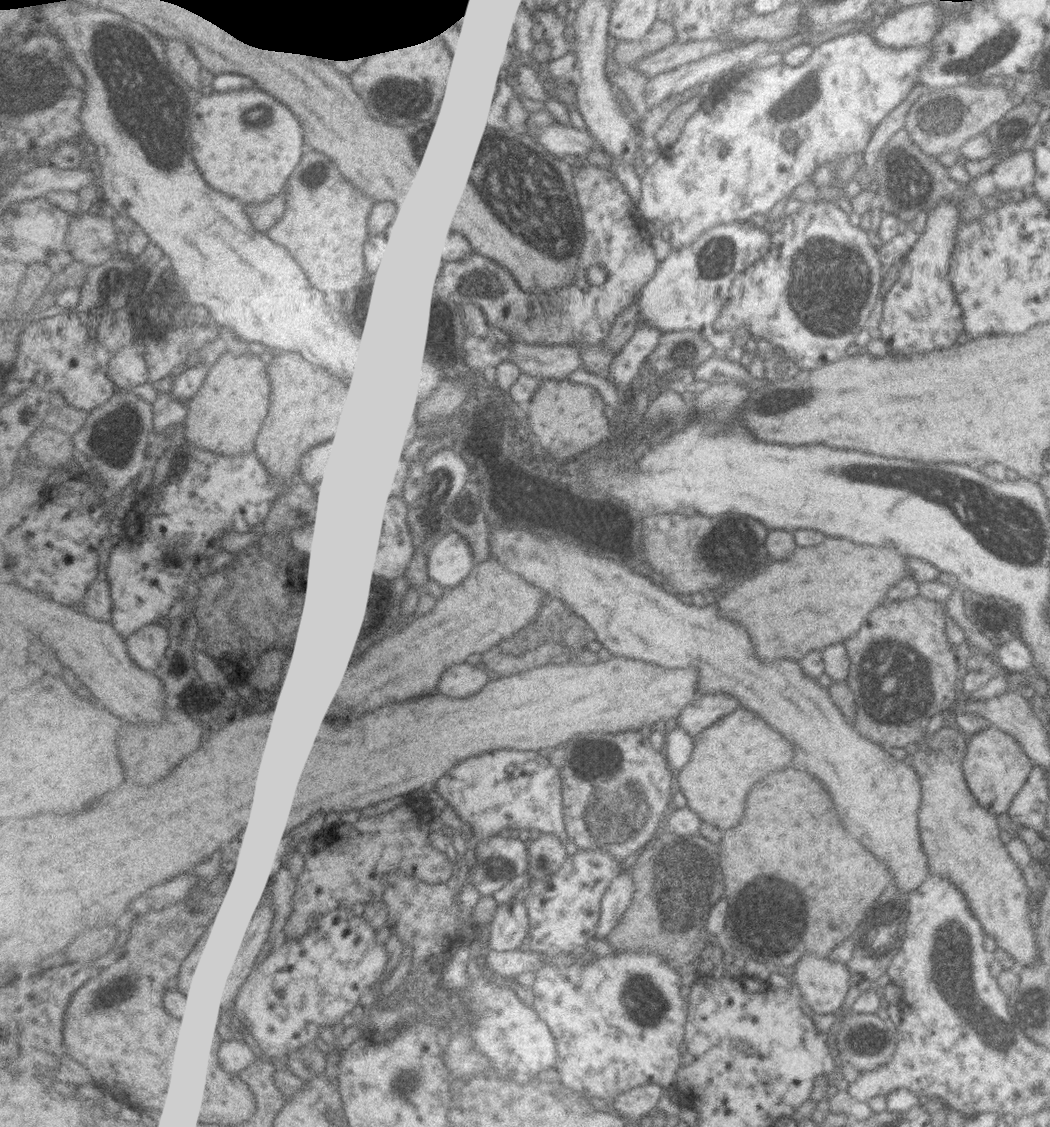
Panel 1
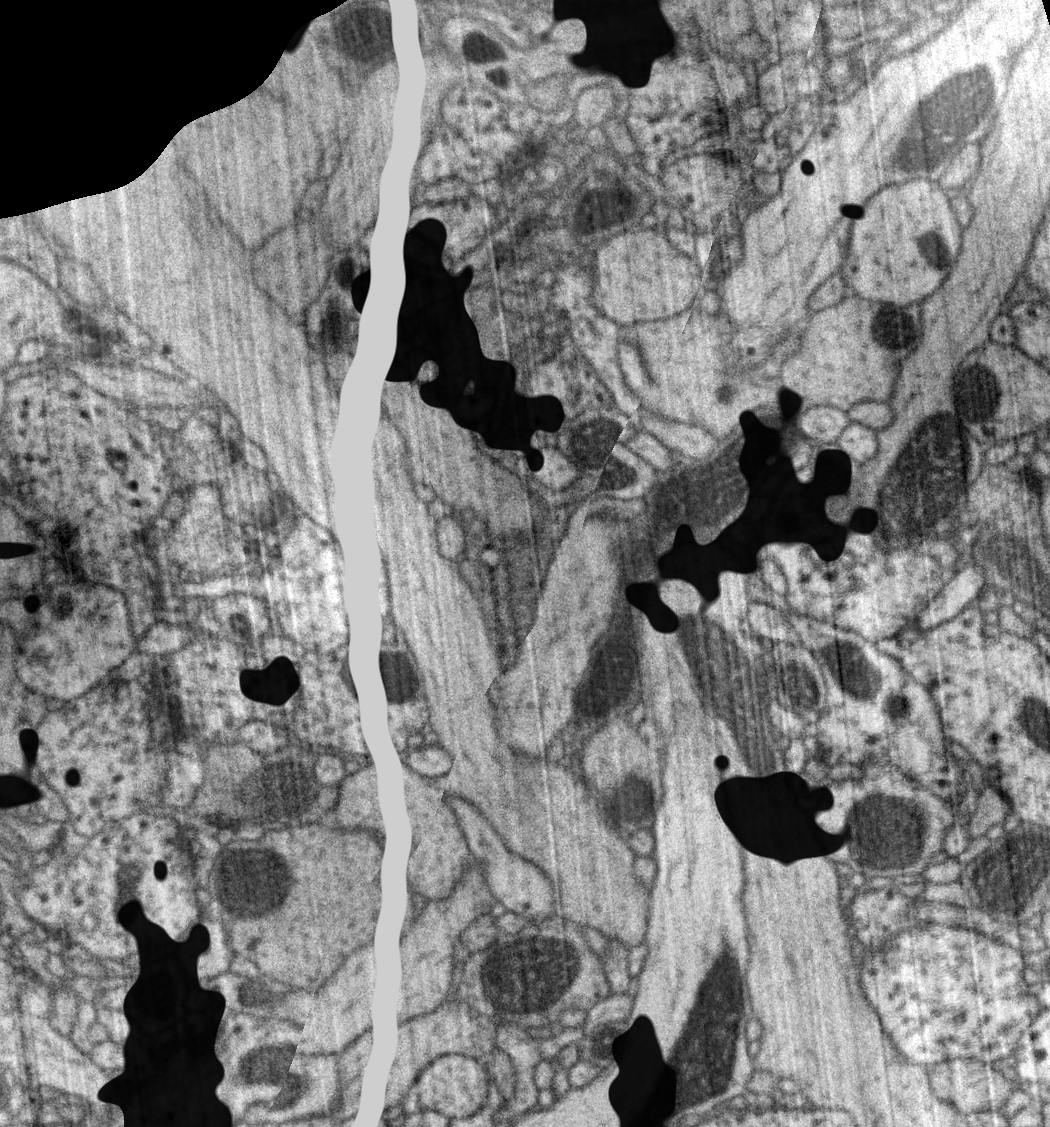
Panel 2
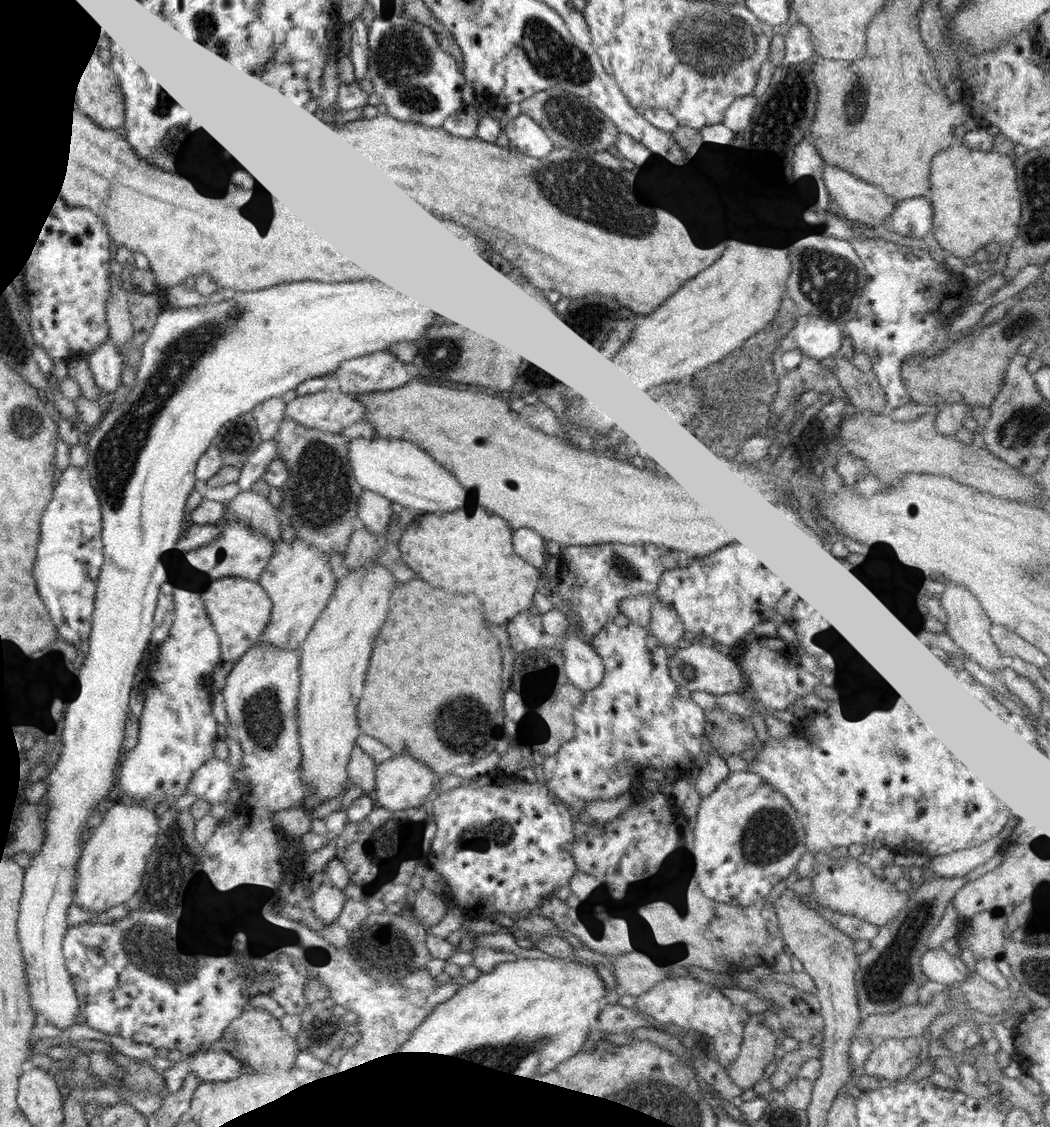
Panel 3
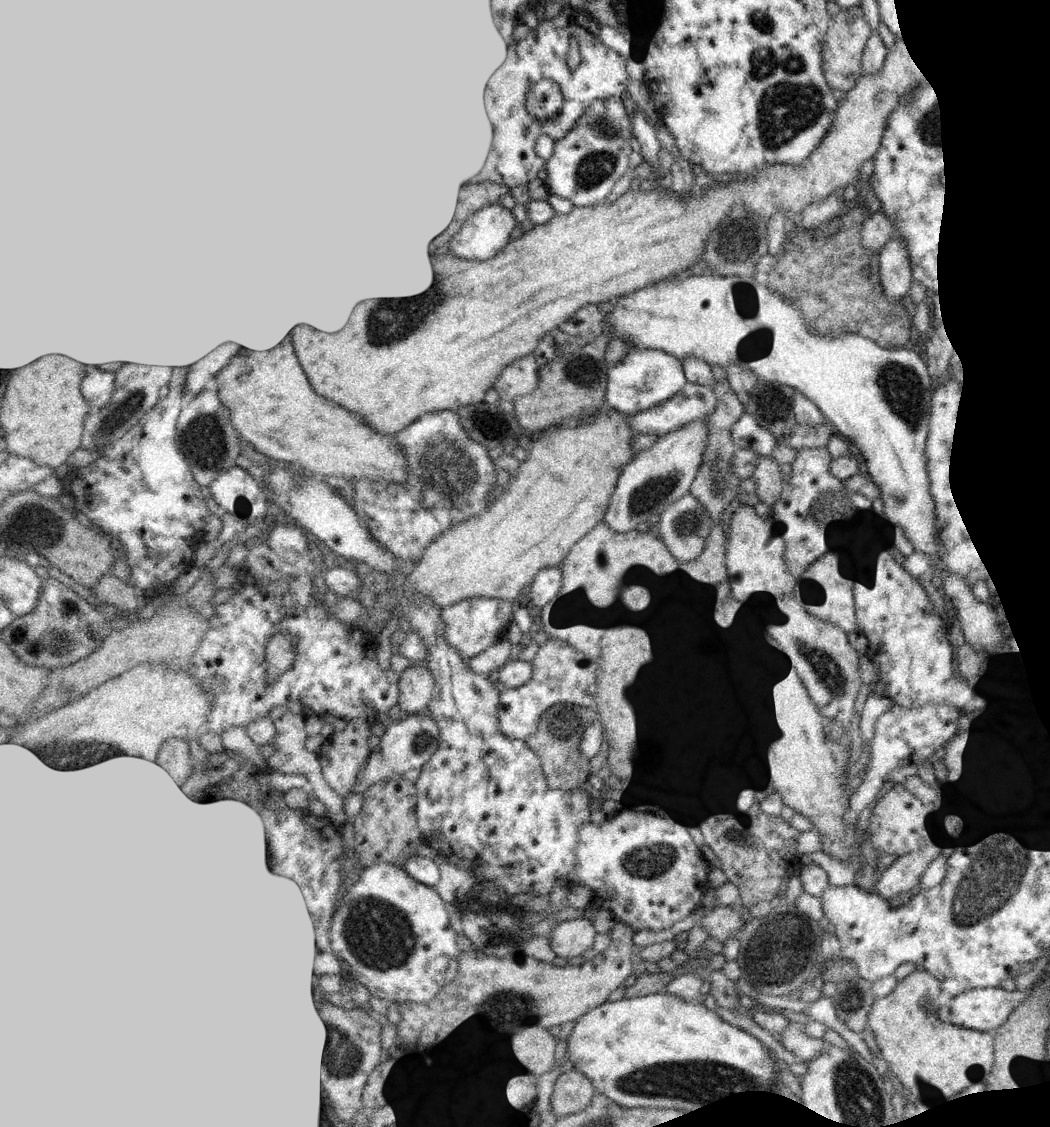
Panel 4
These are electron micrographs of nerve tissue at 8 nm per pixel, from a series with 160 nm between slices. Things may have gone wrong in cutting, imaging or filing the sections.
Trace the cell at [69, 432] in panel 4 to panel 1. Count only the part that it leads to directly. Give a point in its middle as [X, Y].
[226, 415]

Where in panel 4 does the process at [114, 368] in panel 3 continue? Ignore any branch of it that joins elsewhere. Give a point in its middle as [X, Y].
[893, 267]

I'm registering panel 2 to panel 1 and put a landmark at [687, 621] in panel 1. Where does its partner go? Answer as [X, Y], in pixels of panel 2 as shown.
[541, 756]

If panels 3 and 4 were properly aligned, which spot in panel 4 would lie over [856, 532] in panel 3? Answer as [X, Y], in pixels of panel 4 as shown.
[250, 686]

